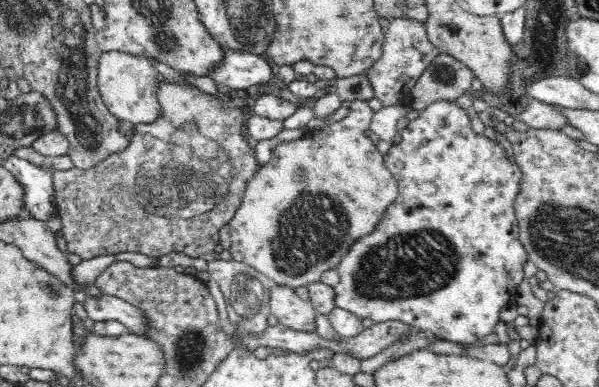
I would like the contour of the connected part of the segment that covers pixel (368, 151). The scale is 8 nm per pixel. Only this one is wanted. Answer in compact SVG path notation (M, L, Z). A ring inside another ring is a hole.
M351 101L347 118L320 127L320 129L309 130L299 140L287 144L280 143L278 145L273 152L271 160L259 168L247 183L245 192L242 195L241 207L229 222L232 244L228 247L227 251L230 253L231 259L234 259L234 261L243 261L262 275L270 278L276 286L280 288L292 288L295 291L299 287L308 287L316 284L325 272L334 270L340 264L341 257L350 251L352 245L360 237L364 237L364 235L368 235L368 233L372 233L376 229L376 224L384 216L388 206L392 205L396 200L399 189L398 180L390 173L390 170L385 165L383 154L376 150L375 144L364 134L364 131L369 129L374 113L368 101Z

